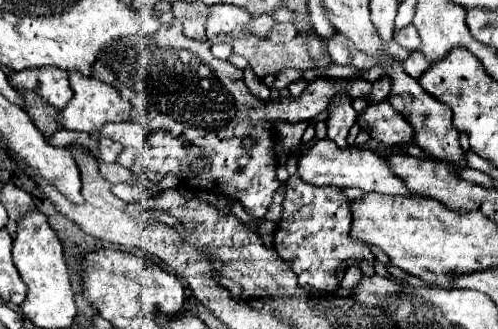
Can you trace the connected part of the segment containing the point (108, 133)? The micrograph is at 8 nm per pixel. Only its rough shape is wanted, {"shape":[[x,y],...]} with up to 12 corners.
{"shape":[[107,123],[97,139],[109,137],[123,147],[141,147],[147,125]]}

